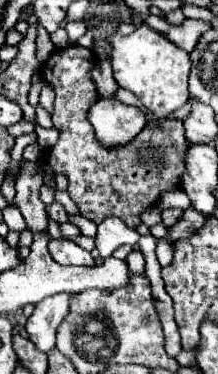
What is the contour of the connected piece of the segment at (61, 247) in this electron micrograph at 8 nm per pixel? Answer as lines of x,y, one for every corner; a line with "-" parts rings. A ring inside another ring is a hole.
51,240
49,254
63,266
95,266
95,258
91,256
91,252
79,248
71,240

